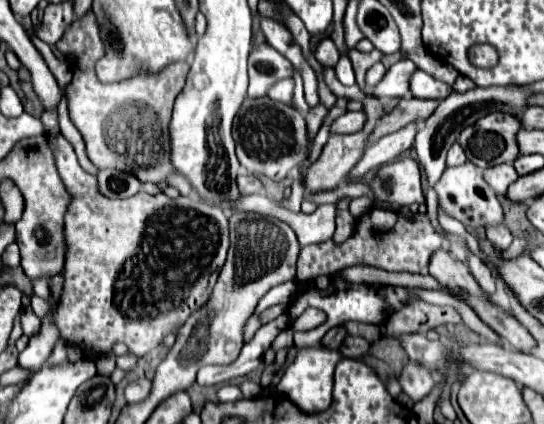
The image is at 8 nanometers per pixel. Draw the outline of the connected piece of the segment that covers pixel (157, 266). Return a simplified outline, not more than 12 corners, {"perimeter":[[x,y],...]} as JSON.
{"perimeter":[[49,134],[71,196],[61,338],[145,356],[211,298],[227,214],[109,200]]}

